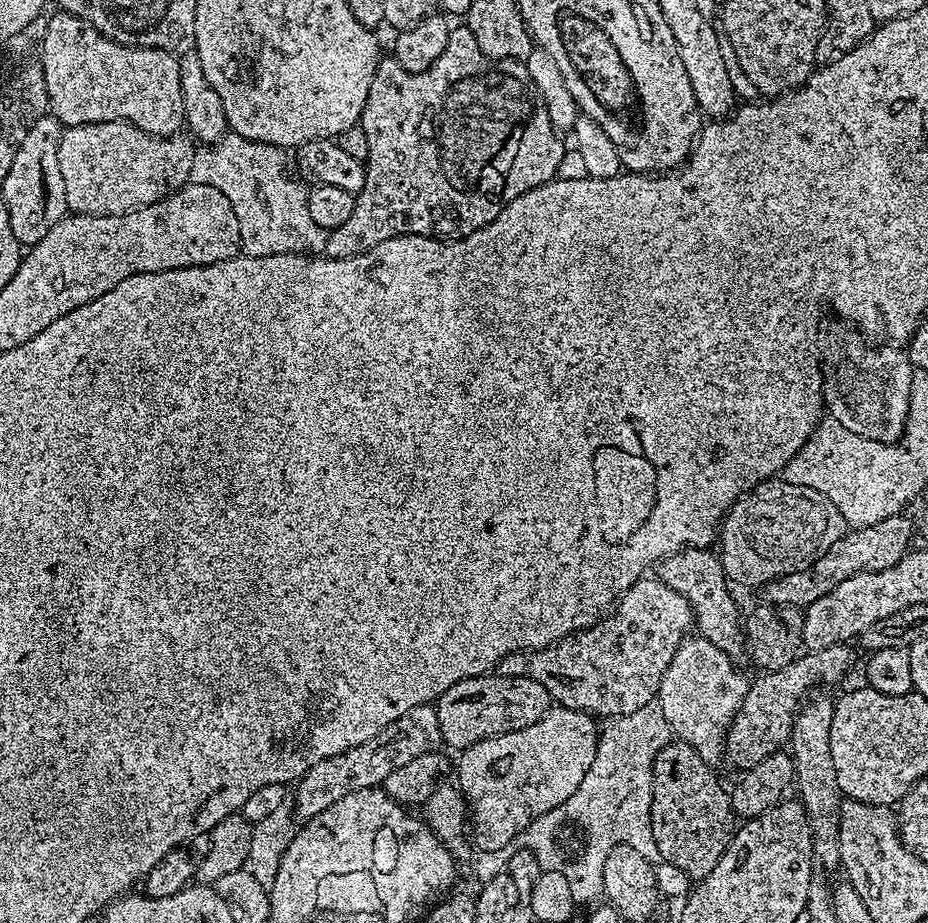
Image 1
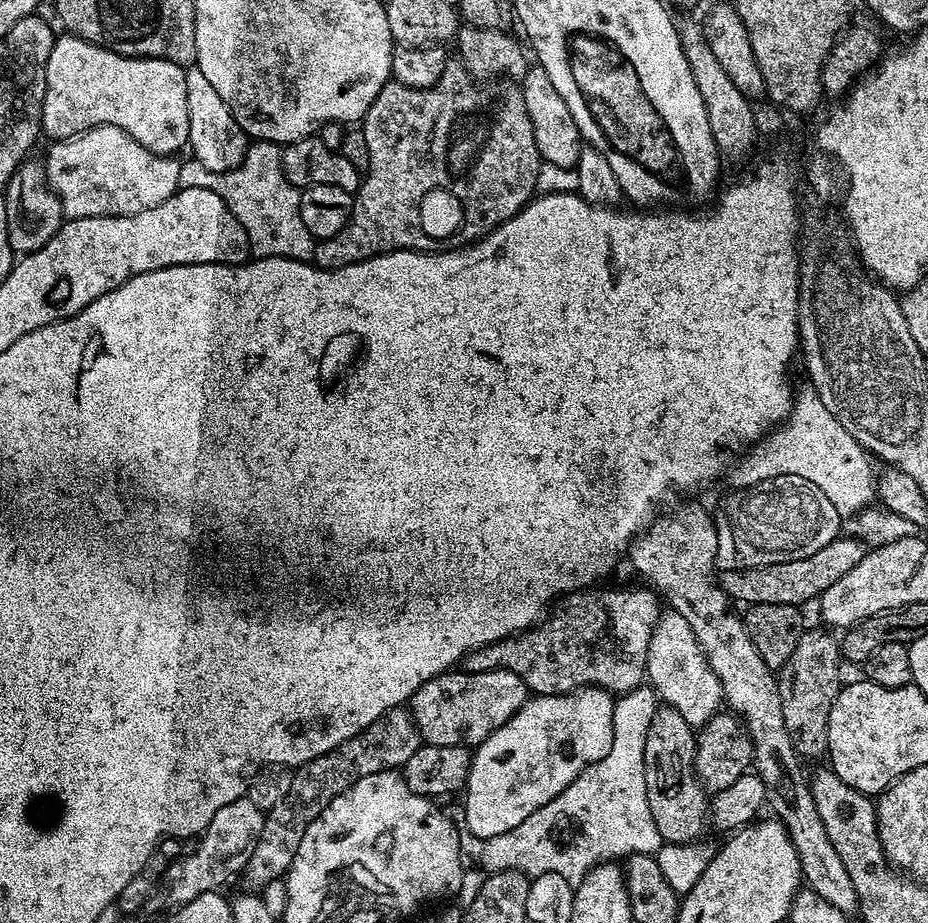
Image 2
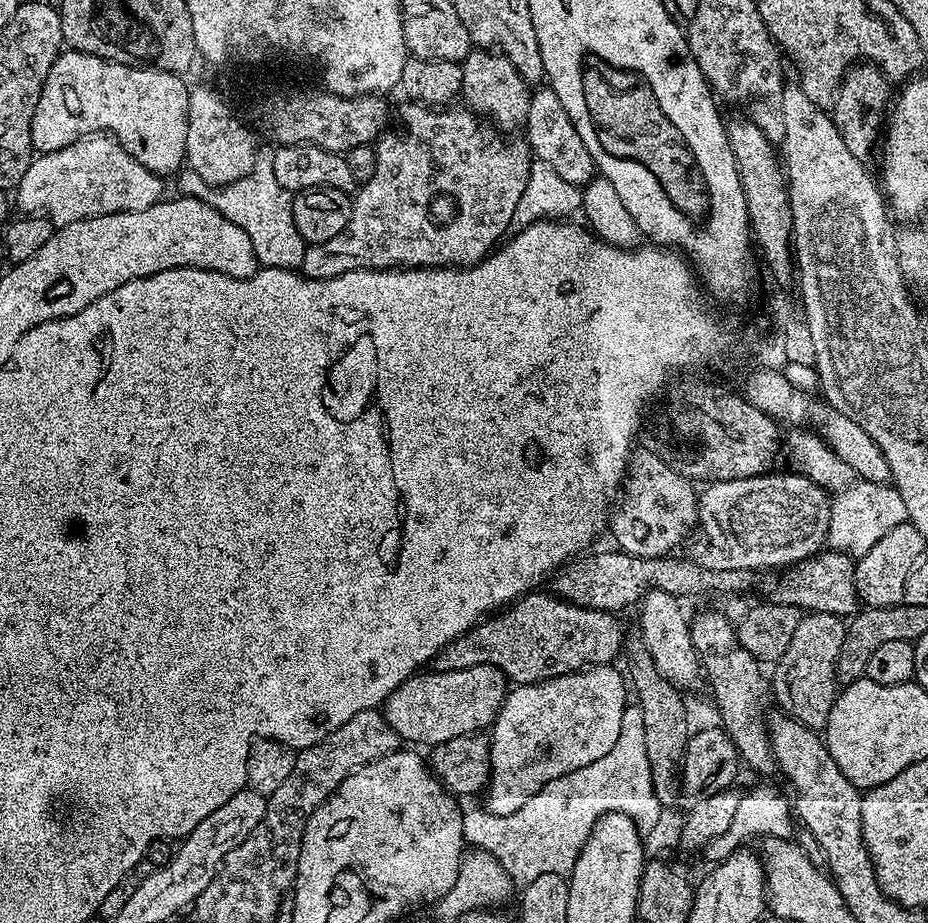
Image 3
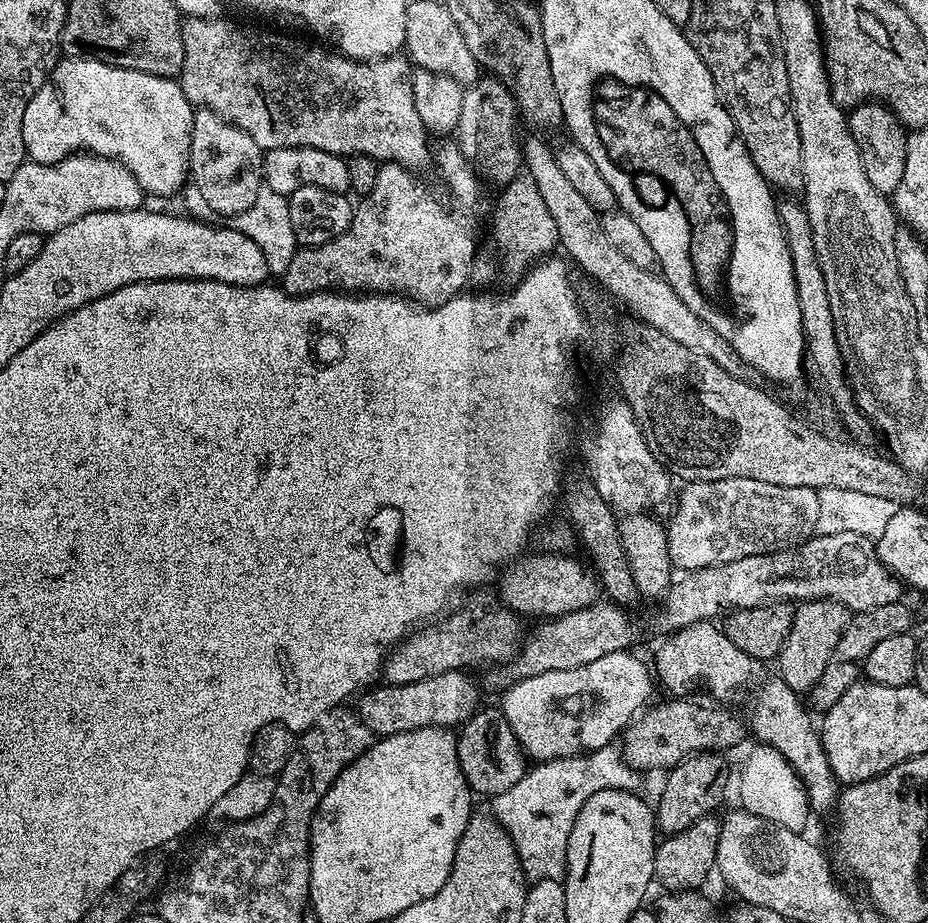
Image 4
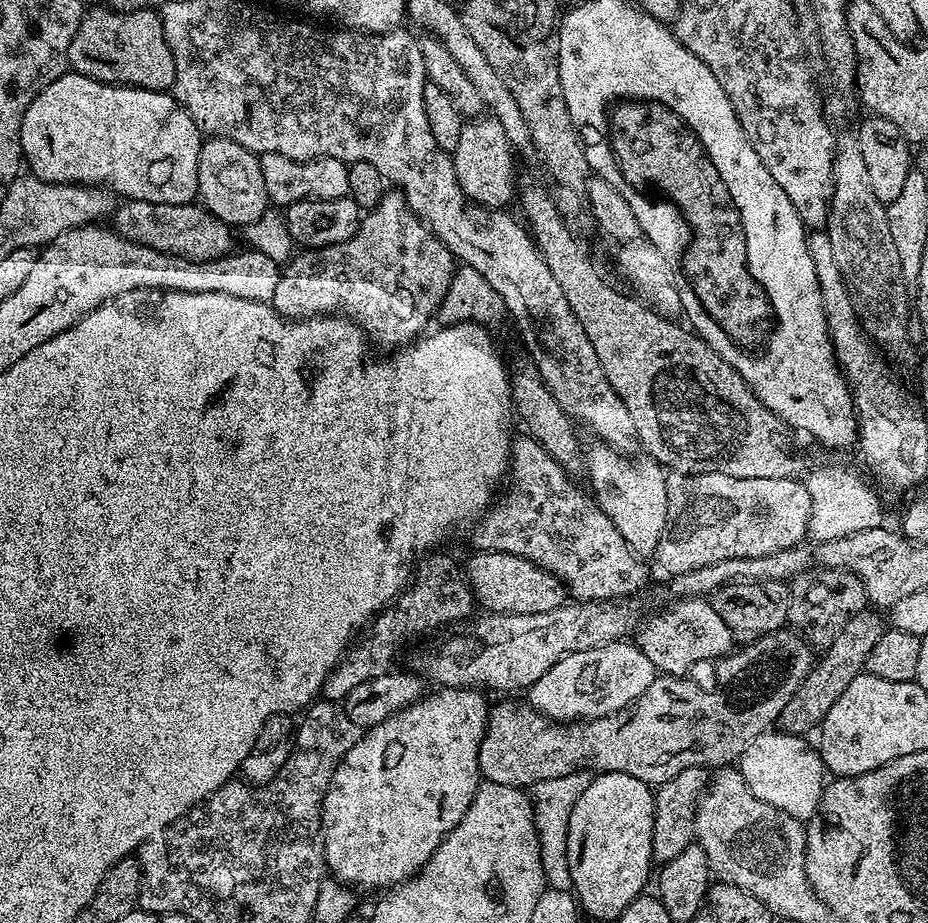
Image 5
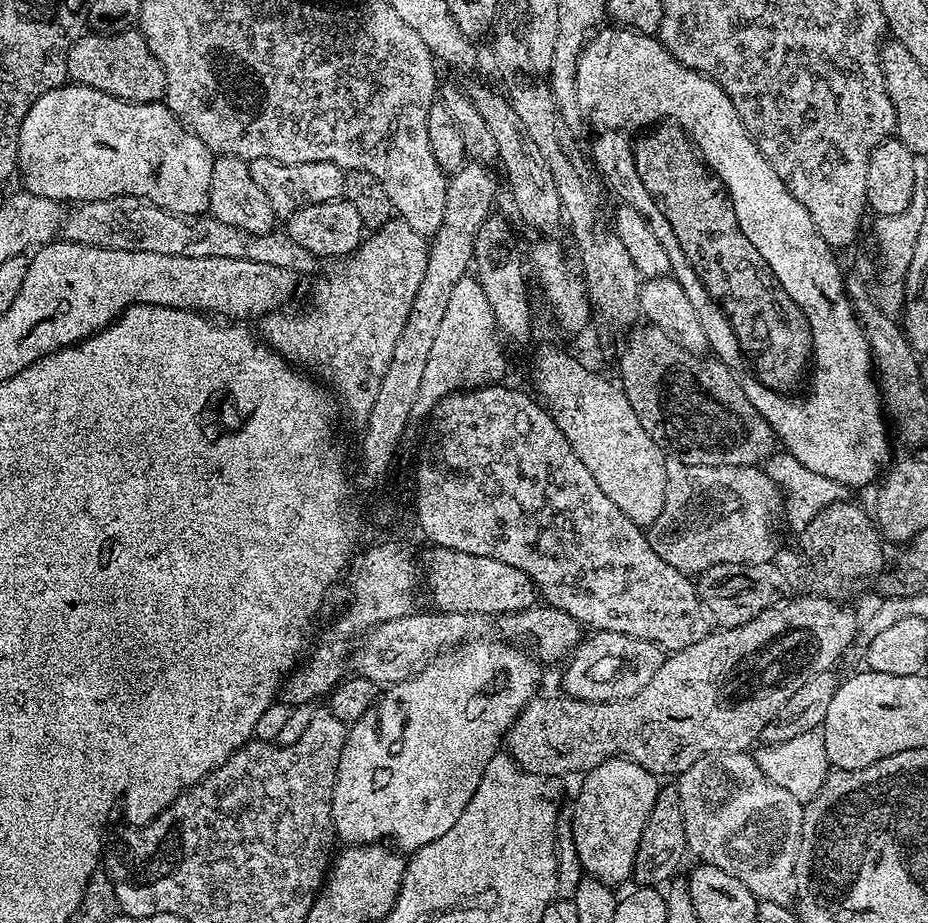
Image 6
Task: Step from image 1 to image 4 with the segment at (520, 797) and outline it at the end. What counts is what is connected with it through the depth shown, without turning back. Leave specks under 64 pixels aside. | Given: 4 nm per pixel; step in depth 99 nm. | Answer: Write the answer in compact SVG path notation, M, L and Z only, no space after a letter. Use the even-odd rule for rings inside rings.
M628 650L606 654L606 658L586 662L586 666L550 670L507 685L503 689L504 701L499 701L498 707L510 722L525 757L532 762L557 760L613 743L649 703L649 665L647 668L632 654Z

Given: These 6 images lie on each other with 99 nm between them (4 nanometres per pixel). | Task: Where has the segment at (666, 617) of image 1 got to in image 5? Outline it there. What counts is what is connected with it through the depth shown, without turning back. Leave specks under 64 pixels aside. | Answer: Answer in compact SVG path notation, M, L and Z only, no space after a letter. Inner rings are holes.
M444 550L425 555L415 565L414 579L408 587L374 617L363 635L344 653L344 659L328 675L324 682L323 699L343 701L350 690L354 690L354 686L362 686L362 682L370 682L370 678L387 676L393 671L395 664L392 663L407 640L412 640L423 632L432 632L435 628L447 629L452 626L447 624L452 624L455 620L467 621L473 615L472 608L474 609L472 588L468 585L461 565L459 568Z

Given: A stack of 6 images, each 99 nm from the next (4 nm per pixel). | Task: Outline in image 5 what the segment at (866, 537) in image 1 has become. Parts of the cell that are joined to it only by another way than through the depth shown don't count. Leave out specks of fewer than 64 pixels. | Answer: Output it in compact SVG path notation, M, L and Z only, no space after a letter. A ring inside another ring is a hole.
M473 551L466 564L466 579L472 588L477 605L491 614L542 614L546 610L558 610L566 602L566 589L562 581L550 570L544 570L534 562L518 554Z

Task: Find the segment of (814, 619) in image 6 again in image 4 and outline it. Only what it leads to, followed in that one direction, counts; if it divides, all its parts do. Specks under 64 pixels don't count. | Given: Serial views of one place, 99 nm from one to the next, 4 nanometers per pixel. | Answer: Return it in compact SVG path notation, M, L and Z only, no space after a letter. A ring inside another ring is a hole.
M692 698L668 699L672 700L658 705L657 708L649 707L639 719L629 724L623 733L624 760L632 768L637 770L643 770L643 768L671 770L696 752L723 753L724 748L734 747L743 738L744 732L746 736L746 728L742 720L742 725L740 725L739 718L734 713L727 712L724 706L703 708L702 705L688 700ZM481 707L476 715L465 720L456 738L458 750L458 766L469 788L473 793L480 792L485 798L491 798L510 790L514 782L524 777L526 757L523 748L516 740L514 730L510 730L510 722L506 722L504 713L499 707Z

